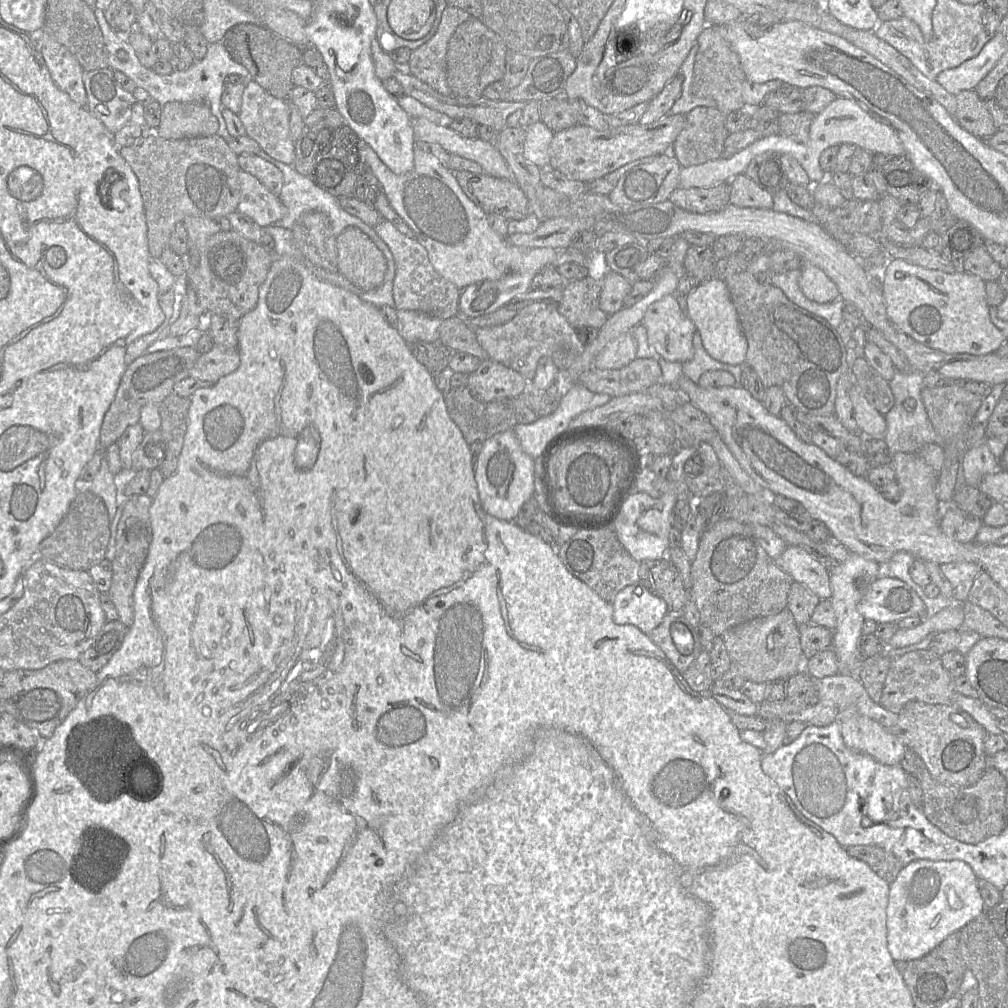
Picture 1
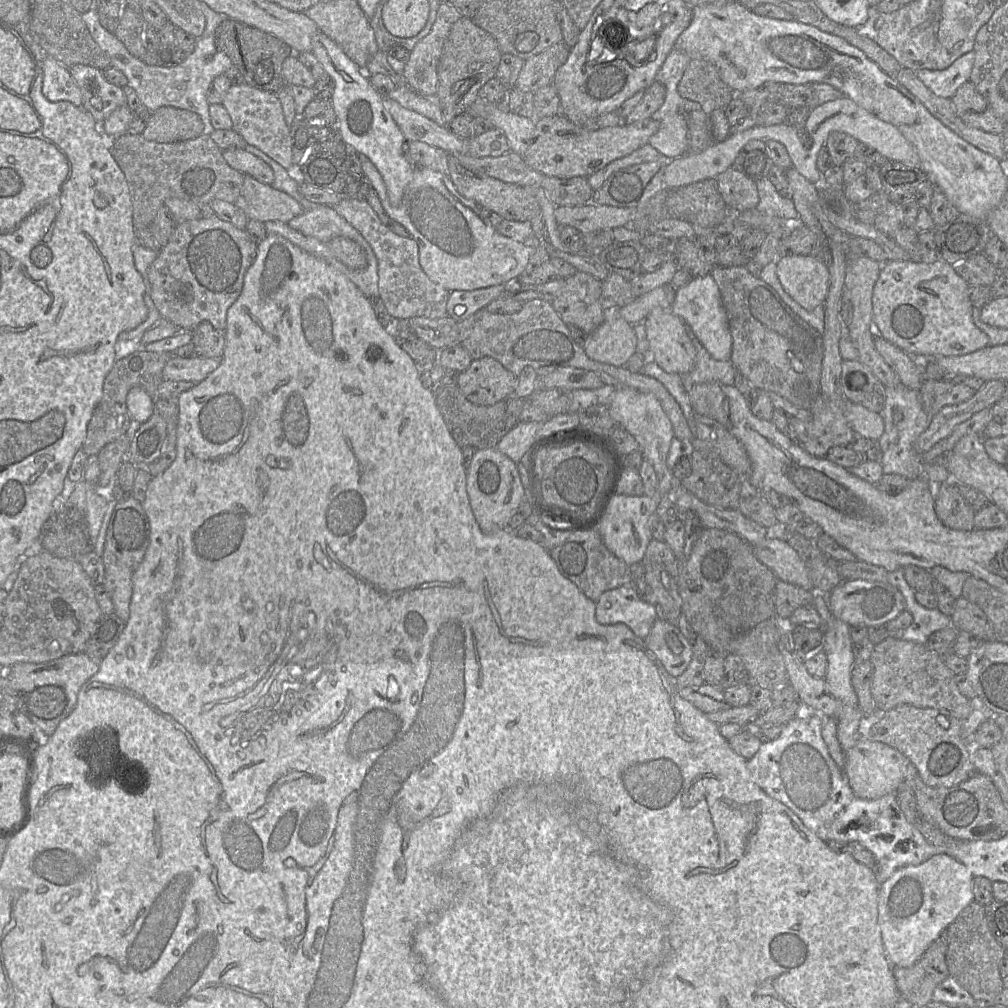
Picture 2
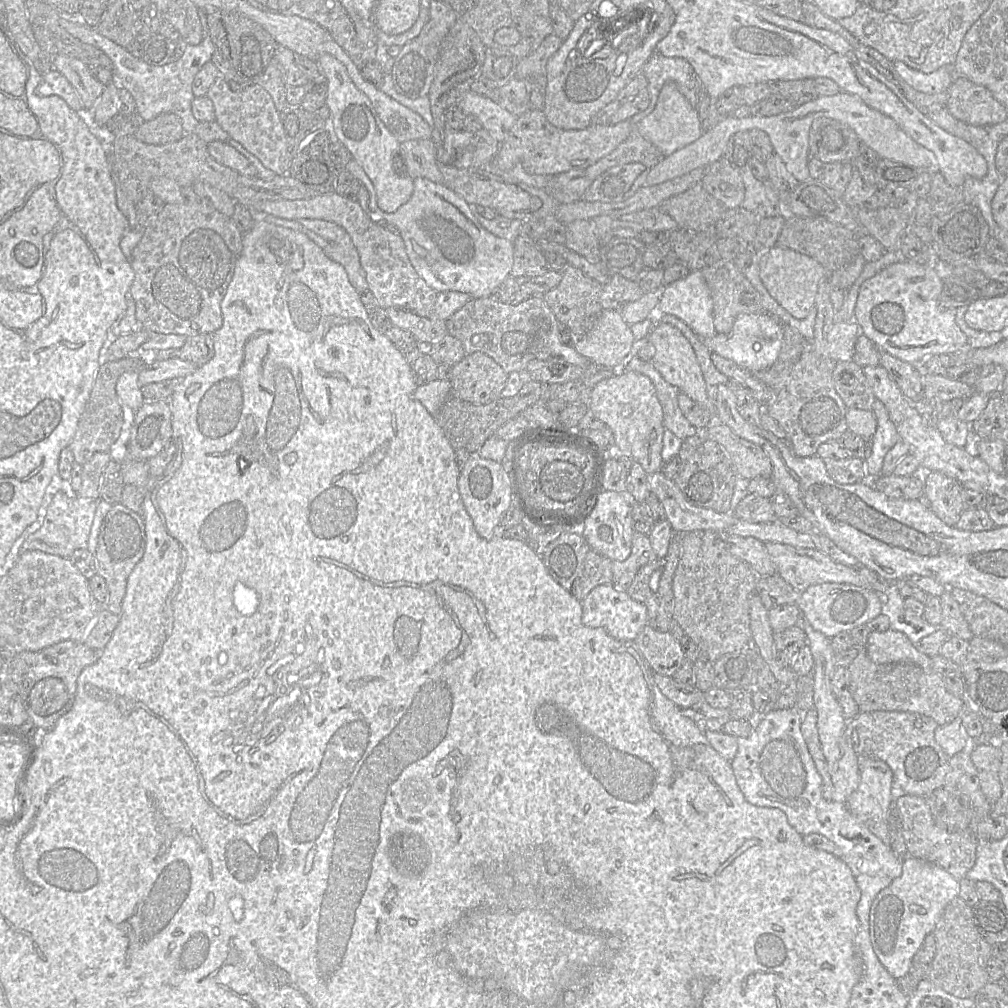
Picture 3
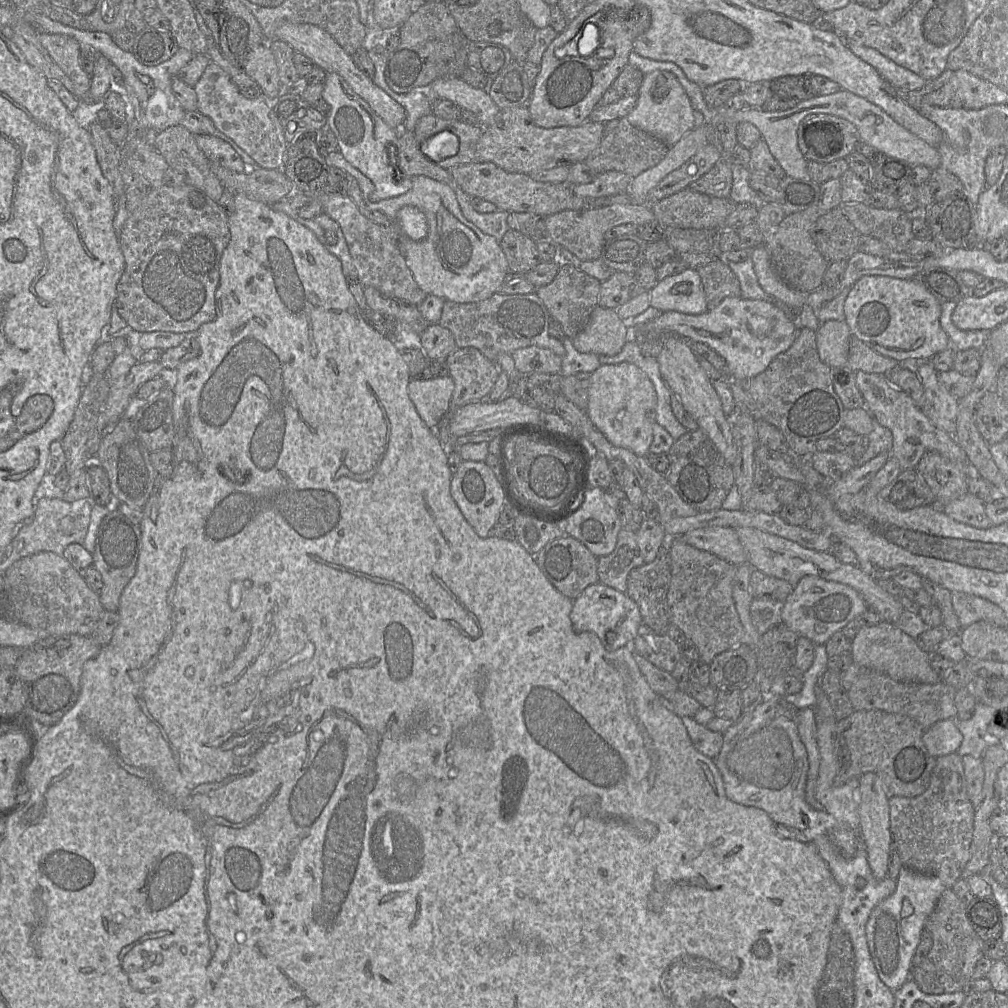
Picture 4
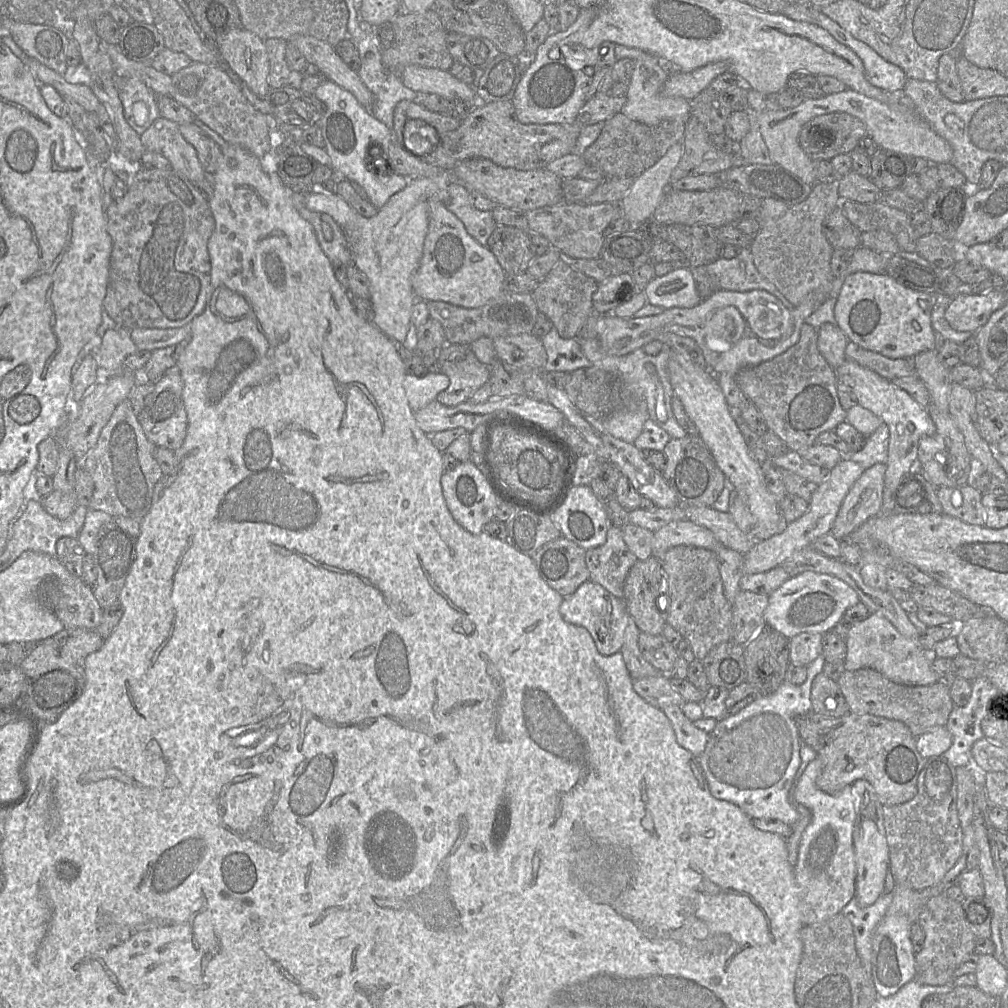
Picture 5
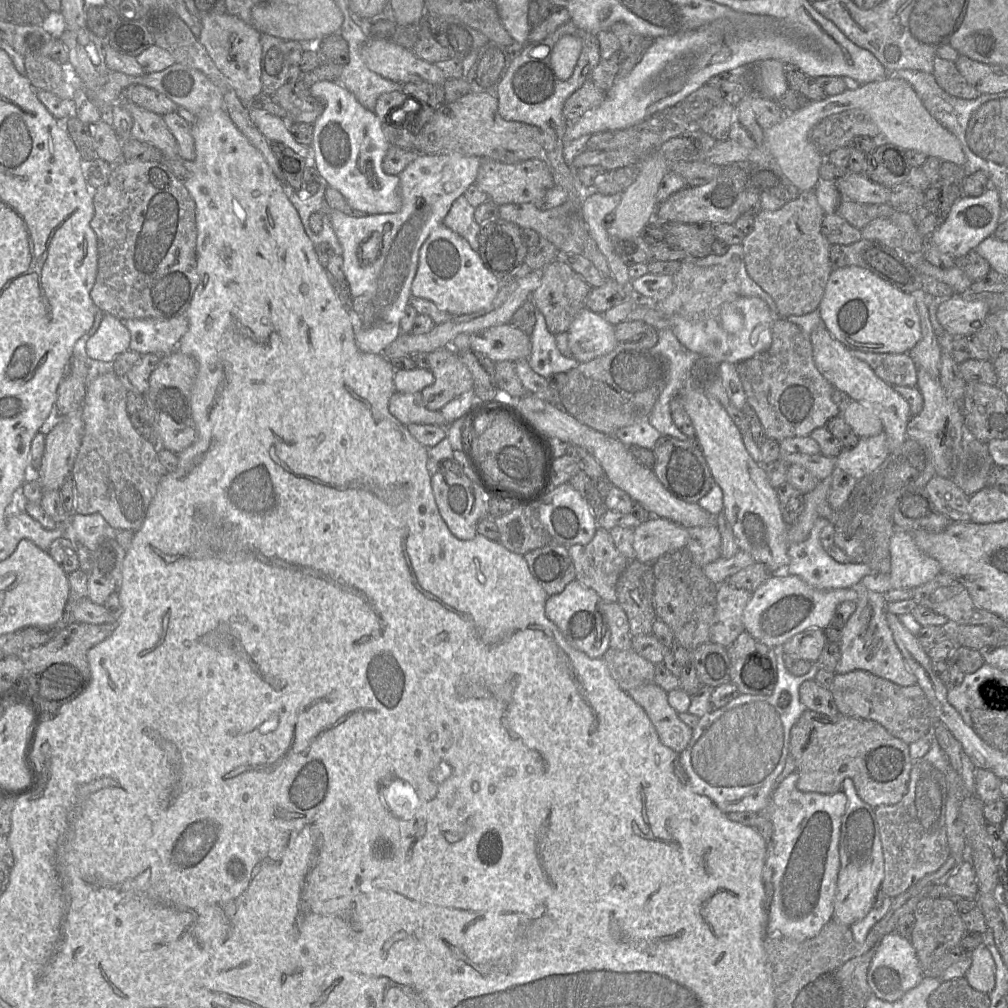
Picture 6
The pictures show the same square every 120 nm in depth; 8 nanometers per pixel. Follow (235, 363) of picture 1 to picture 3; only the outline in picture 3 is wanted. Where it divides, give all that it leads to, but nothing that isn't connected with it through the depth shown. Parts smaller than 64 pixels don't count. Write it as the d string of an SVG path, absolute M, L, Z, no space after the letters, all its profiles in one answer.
M168 358L165 360L155 360L151 365L147 365L138 375L138 382L141 387L155 382L162 382L172 378L184 378L194 373L196 364L182 360L180 358Z

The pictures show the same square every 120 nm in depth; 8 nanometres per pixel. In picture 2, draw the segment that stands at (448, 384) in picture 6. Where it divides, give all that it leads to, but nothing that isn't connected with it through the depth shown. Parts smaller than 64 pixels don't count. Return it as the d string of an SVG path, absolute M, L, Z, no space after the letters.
M482 357L472 360L470 366L460 372L457 386L464 397L479 406L492 406L497 402L514 395L518 377L507 370L500 362L492 357Z

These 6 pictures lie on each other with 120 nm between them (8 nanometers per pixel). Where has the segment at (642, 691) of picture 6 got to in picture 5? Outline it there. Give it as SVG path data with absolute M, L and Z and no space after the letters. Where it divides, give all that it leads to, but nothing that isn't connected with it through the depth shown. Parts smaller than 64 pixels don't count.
M669 705L661 710L669 719L678 744L690 751L694 756L699 756L706 747L709 734L697 728L693 722L685 716L681 707Z

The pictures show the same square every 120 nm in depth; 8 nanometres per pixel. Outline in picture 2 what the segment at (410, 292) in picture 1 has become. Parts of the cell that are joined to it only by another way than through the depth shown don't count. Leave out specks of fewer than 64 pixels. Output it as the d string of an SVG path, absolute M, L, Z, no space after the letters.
M343 197L333 208L372 248L377 259L378 296L391 317L398 320L409 320L414 317L449 317L446 306L450 292L432 282L424 273L419 264L418 245L413 238L399 236L388 229L367 201Z

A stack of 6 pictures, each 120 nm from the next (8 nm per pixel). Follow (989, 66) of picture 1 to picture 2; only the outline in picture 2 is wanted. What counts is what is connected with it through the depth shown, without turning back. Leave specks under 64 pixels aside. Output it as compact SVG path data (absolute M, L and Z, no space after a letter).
M970 51L944 70L921 69L915 74L935 95L951 99L957 89L969 81L974 58L974 52Z

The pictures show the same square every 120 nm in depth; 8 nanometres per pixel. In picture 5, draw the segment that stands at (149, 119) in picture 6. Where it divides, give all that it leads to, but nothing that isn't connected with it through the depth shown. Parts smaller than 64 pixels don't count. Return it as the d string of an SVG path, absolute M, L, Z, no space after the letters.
M160 116L140 135L140 139L147 150L163 155L169 160L171 168L186 176L191 182L201 182L206 179L195 148L182 136L177 123Z

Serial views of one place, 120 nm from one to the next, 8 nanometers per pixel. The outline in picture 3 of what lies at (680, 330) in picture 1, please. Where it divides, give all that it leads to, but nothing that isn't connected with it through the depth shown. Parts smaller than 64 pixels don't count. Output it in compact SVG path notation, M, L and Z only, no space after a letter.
M656 323L648 335L648 342L655 349L652 363L662 377L679 392L686 394L692 400L713 410L714 397L704 380L695 351L687 338L675 327L667 323Z

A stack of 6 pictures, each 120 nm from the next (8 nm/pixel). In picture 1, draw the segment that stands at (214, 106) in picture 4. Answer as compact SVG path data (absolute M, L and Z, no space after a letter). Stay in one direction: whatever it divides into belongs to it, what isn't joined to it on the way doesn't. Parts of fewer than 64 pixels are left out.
M249 81L243 91L238 113L246 135L255 140L270 157L287 165L293 165L295 160L295 148L289 127L290 110L288 101L272 96L255 81Z

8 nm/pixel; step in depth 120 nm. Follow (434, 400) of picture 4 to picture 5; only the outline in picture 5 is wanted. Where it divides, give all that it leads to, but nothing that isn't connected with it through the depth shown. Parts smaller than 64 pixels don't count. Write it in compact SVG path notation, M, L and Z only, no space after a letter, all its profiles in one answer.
M428 373L425 376L415 376L406 374L403 387L413 412L416 412L432 401L437 395L447 389L450 380L443 373Z

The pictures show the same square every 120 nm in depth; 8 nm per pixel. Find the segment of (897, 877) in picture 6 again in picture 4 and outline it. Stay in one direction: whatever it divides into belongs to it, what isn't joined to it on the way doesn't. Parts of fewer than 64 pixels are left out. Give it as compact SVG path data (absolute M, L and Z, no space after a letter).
M951 753L937 757L925 792L916 797L891 797L889 807L892 841L903 867L938 877L946 887L951 888L961 878L962 871L971 857L970 846L976 811L967 794L962 756Z

